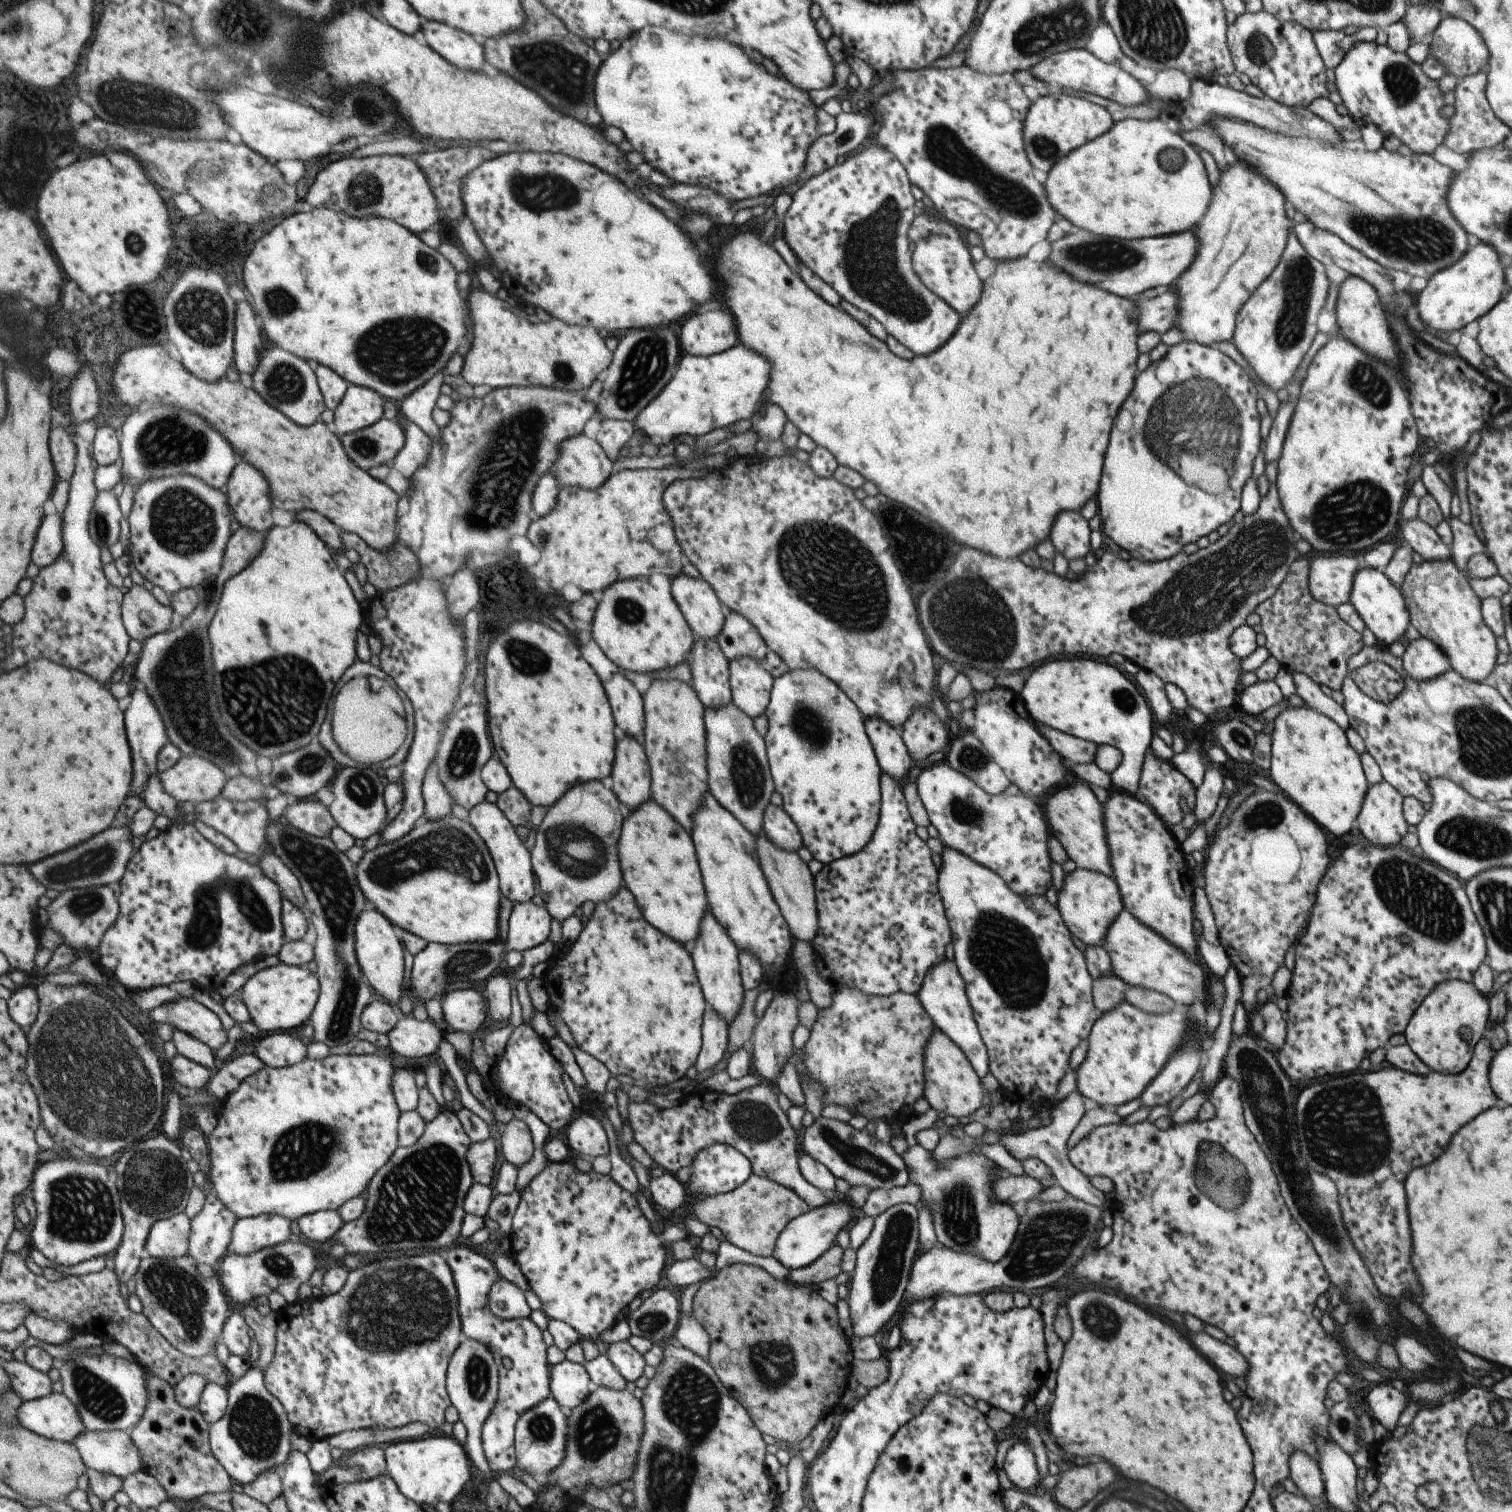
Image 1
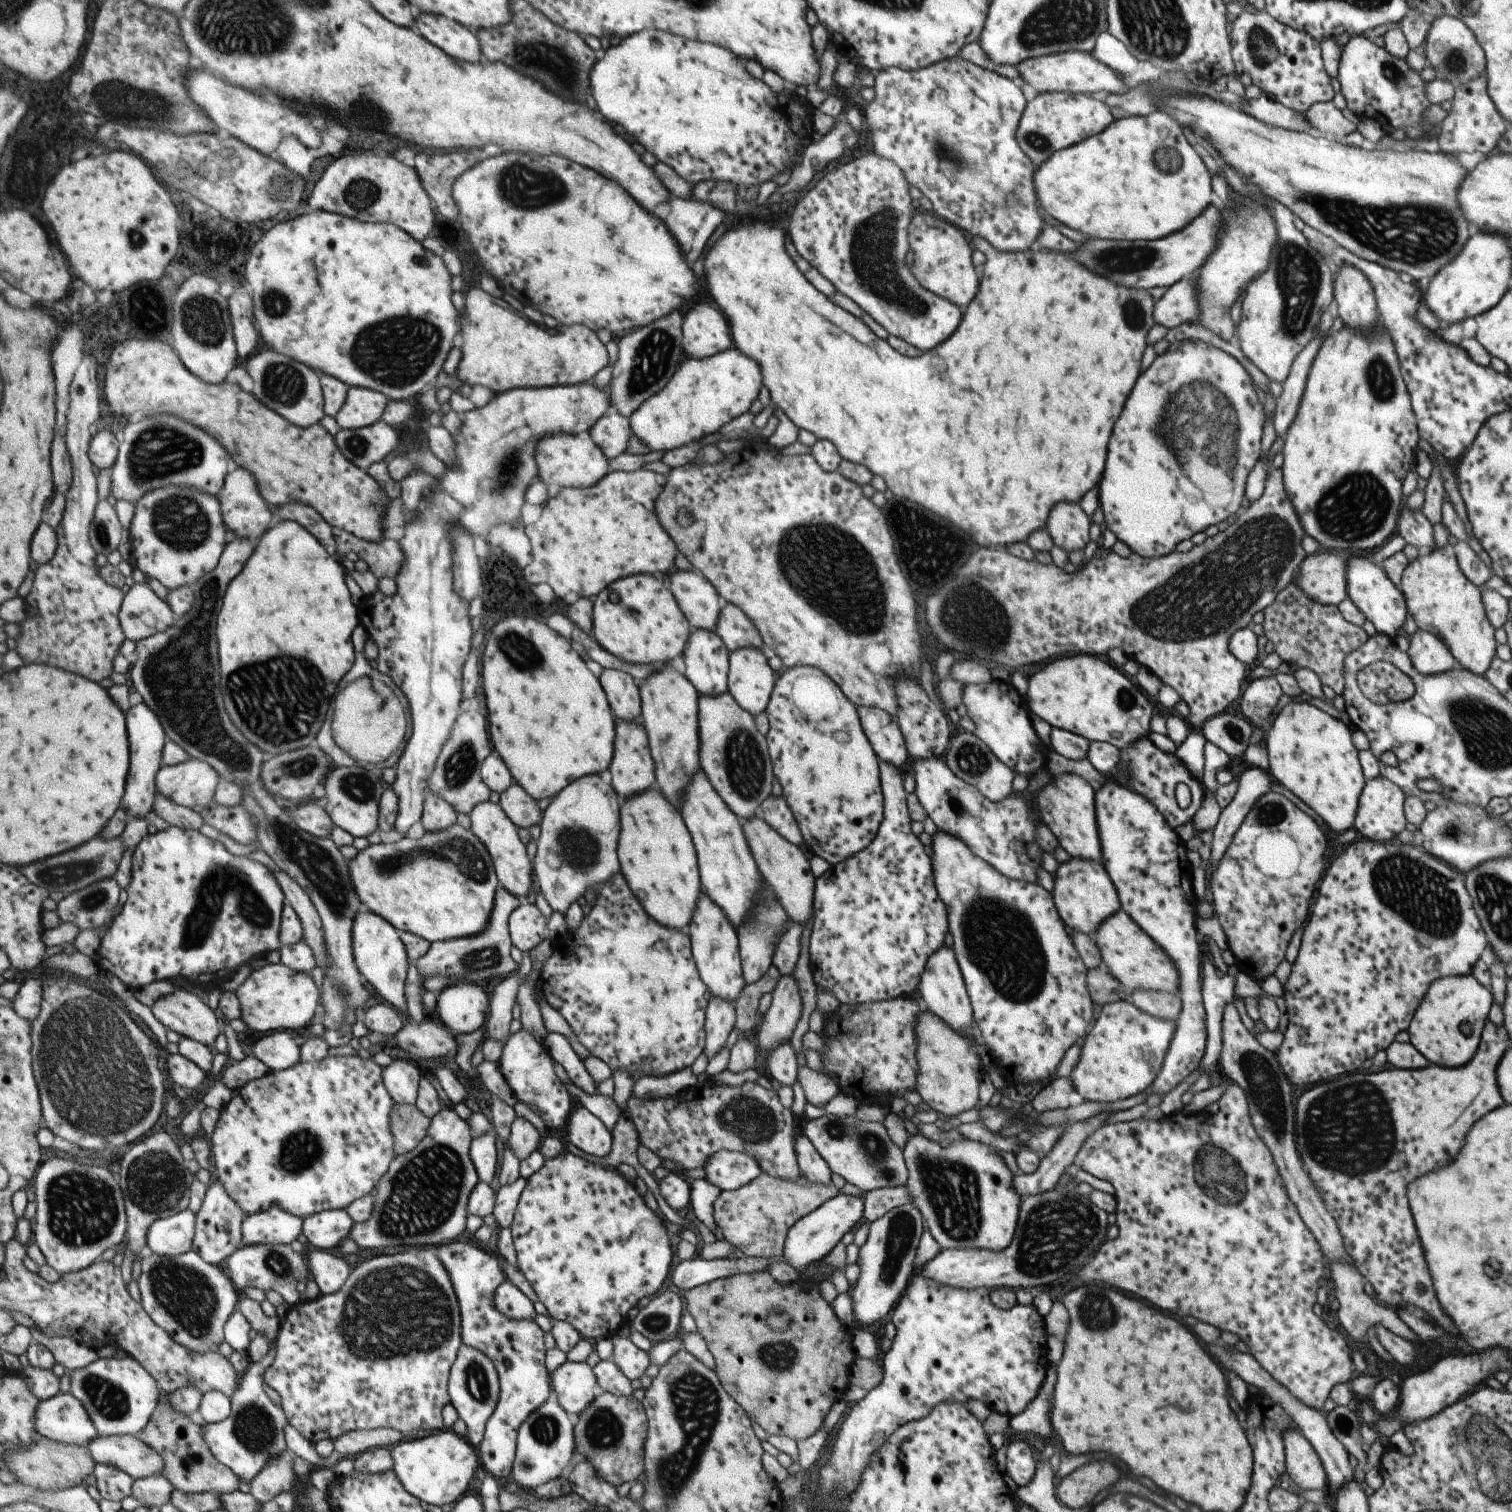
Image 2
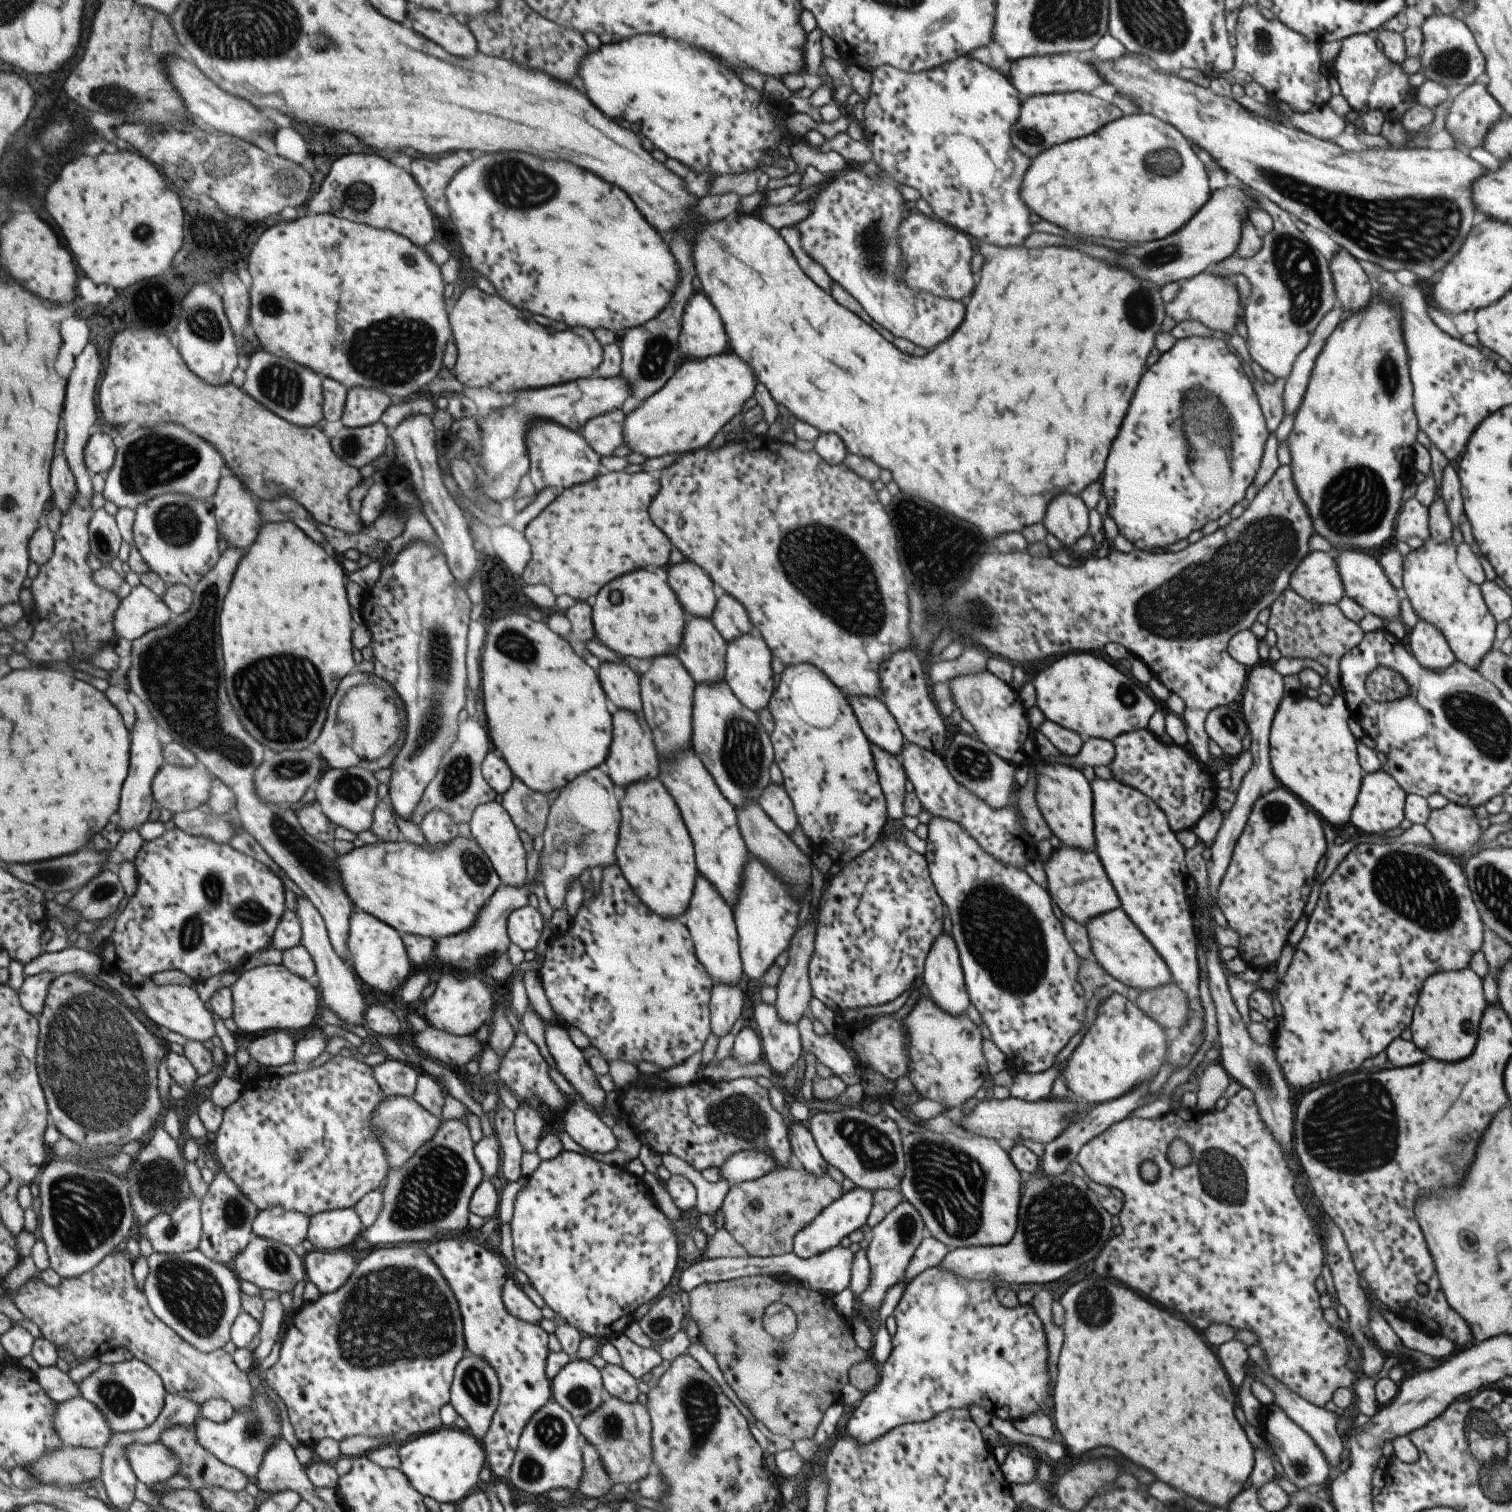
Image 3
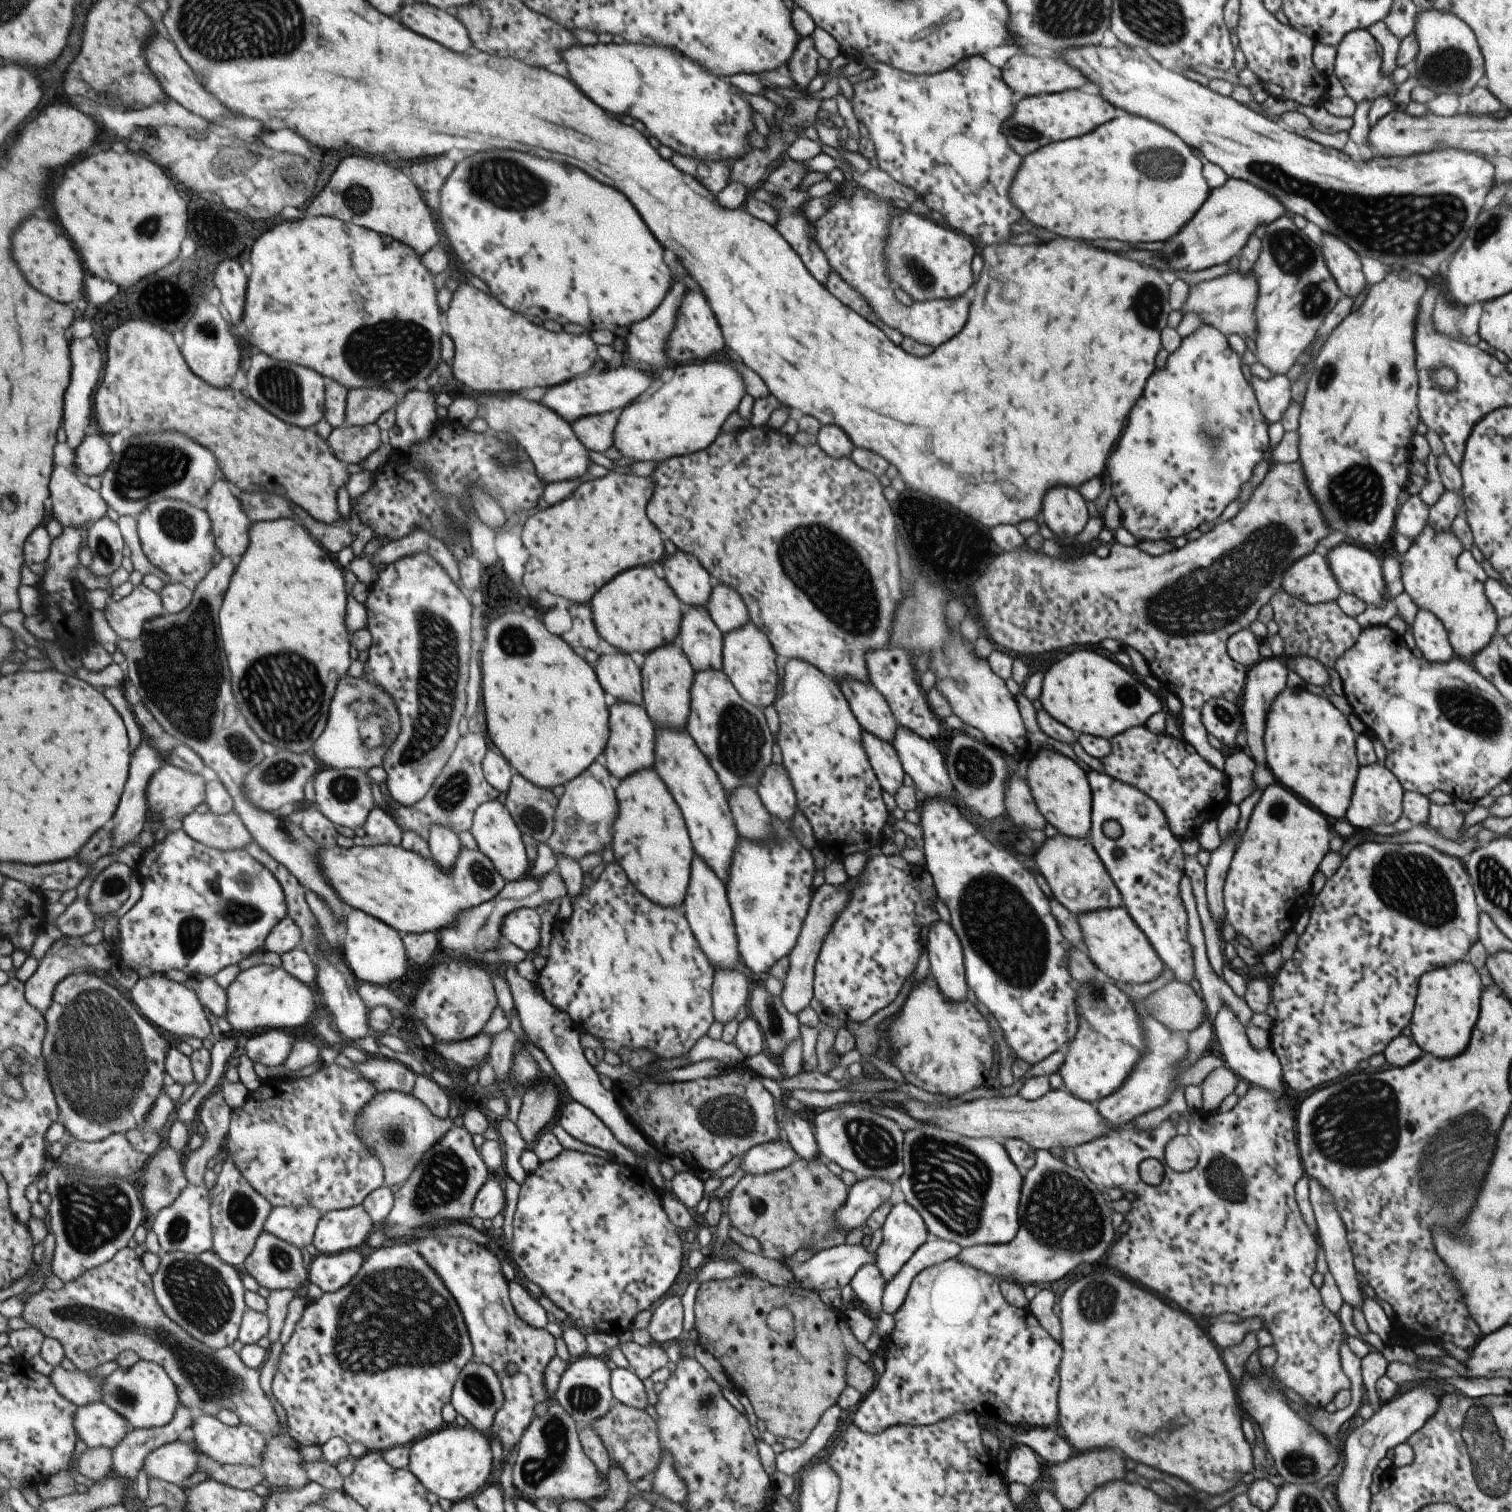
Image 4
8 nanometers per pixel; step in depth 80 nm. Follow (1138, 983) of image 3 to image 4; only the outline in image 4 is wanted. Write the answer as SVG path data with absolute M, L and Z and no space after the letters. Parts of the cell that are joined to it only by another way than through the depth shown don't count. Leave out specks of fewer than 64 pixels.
M1125 908L1093 910L1079 914L1076 918L1083 934L1082 948L1093 965L1105 976L1125 984L1143 984L1161 975L1164 968L1162 961L1141 930L1129 918Z

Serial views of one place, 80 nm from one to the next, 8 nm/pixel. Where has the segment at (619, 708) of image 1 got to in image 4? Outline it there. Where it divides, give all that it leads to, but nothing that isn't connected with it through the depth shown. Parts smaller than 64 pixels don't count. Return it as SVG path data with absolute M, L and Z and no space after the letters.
M605 654L598 658L596 674L599 682L603 684L603 689L609 692L611 701L623 700L627 704L638 704L644 706L643 678L642 670L635 664L635 660L629 654Z

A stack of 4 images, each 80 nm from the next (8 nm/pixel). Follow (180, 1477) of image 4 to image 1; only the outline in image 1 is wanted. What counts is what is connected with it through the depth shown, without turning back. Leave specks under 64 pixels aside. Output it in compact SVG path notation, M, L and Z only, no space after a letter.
M85 1430L71 1444L79 1450L88 1470L123 1479L144 1471L143 1454L131 1440L130 1430Z

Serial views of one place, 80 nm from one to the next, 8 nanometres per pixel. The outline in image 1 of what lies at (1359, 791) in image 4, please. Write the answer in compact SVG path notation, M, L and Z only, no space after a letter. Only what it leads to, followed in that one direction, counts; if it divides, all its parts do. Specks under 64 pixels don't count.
M1384 781L1368 786L1355 826L1373 846L1399 844L1408 826L1402 816L1401 794Z

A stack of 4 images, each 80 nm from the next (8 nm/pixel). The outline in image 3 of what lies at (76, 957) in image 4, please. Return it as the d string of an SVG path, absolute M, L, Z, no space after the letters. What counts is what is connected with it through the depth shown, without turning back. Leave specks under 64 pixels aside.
M45 970L41 974L27 977L19 991L19 1000L23 1008L38 1018L43 1014L46 1006L47 994L49 993L51 982L57 977L51 970Z

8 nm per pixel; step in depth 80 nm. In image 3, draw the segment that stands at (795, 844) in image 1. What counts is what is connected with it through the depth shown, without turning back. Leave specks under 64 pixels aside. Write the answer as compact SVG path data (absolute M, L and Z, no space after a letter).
M767 784L758 798L758 804L767 818L785 835L790 836L797 827L791 800L785 794L782 784Z

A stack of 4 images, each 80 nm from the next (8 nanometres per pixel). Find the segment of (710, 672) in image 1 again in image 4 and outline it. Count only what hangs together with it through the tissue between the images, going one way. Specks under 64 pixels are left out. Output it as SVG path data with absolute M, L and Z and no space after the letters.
M687 607L687 612L683 612L678 645L691 663L691 670L695 674L703 670L721 672L722 644L722 633L711 621L706 608Z

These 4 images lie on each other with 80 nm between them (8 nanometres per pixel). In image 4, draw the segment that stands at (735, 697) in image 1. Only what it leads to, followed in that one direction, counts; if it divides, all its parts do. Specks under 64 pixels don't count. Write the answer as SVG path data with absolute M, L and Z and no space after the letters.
M751 622L739 626L722 634L723 644L721 646L722 672L735 688L735 692L745 700L745 702L763 709L775 700L777 692L777 667L778 661L767 638L761 630L755 628Z

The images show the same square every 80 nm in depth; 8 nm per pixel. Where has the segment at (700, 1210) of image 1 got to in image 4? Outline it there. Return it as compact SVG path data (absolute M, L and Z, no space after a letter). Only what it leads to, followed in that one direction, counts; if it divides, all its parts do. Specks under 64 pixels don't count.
M817 1155L813 1162L797 1160L767 1174L744 1174L729 1192L727 1218L729 1227L759 1242L759 1255L782 1261L803 1246L813 1246L813 1253L845 1245L848 1230L840 1234L835 1226L835 1212L845 1203L848 1188L827 1170L826 1160Z

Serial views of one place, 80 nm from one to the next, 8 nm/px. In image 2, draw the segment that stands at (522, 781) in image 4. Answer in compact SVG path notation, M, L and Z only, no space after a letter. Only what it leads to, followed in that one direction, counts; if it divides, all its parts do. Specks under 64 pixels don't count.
M514 783L500 794L499 804L518 828L529 829L531 826L540 826L544 818L537 801L531 794L527 794L523 786Z

